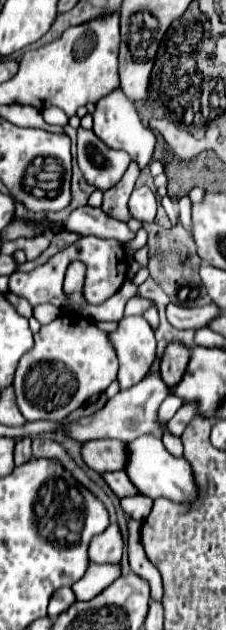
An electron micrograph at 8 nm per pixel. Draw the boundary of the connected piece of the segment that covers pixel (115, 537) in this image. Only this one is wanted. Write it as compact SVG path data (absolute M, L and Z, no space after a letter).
M112 523L106 531L96 535L90 543L88 555L92 563L116 563L124 553L124 537L118 523Z

